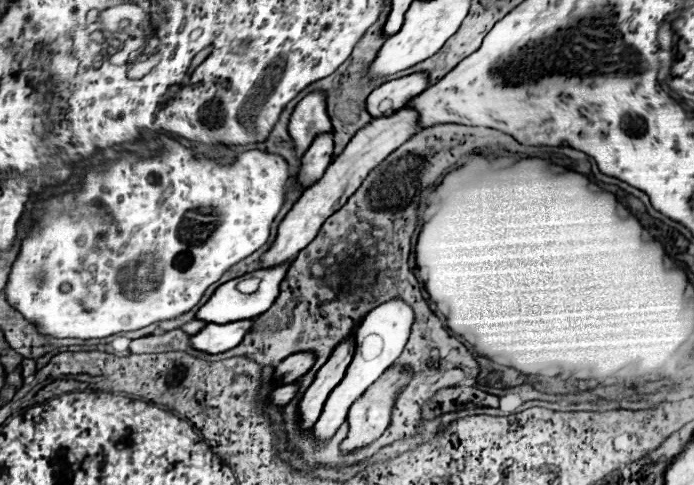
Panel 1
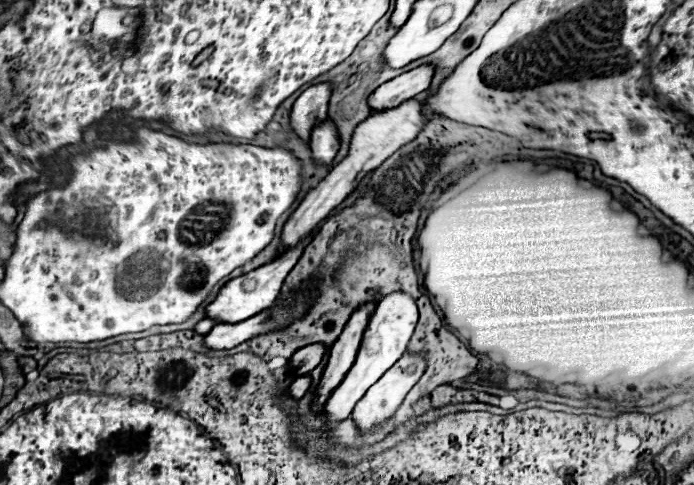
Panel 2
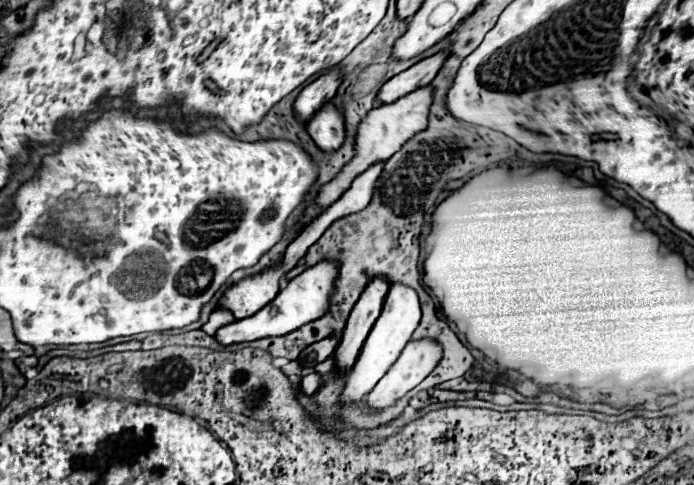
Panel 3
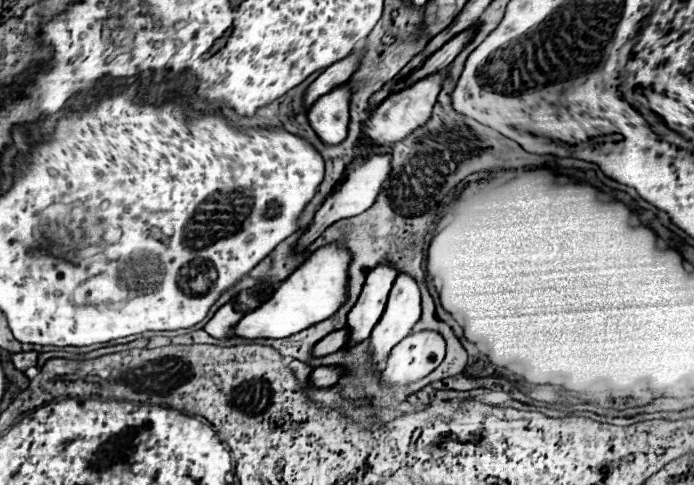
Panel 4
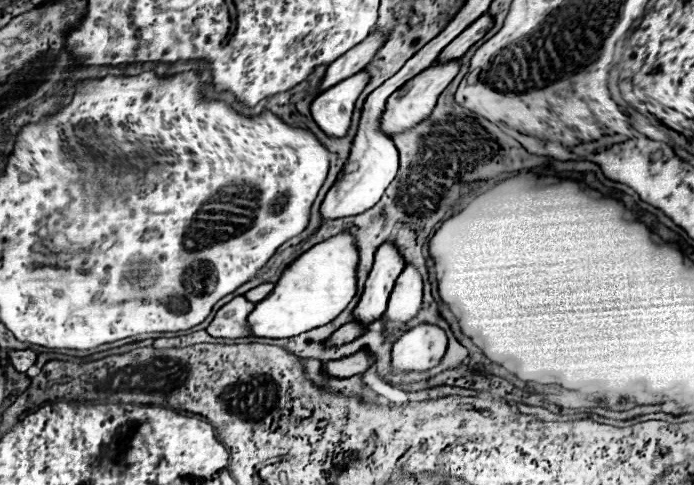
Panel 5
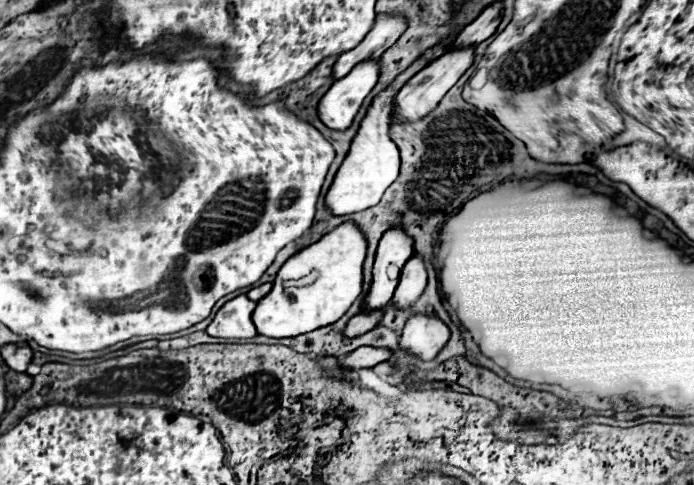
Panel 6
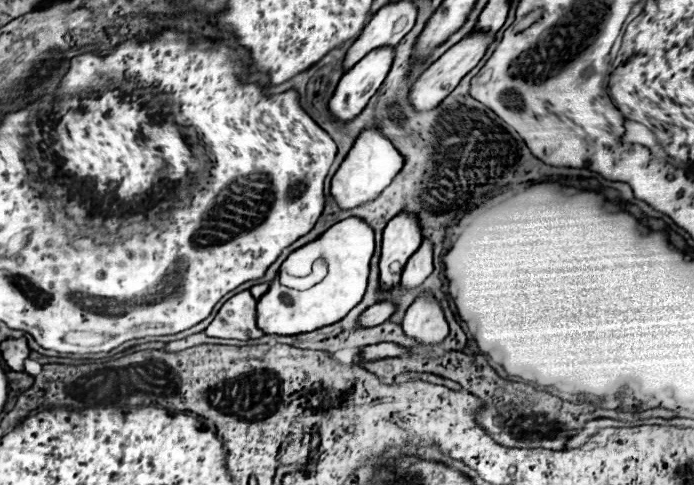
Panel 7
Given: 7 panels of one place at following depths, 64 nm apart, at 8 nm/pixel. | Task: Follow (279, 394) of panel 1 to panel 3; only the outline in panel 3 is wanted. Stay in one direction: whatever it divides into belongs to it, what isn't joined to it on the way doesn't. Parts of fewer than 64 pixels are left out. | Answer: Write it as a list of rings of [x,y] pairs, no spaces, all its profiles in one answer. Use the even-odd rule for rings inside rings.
[[[310,372],[310,374],[306,374],[306,376],[302,378],[302,382],[300,382],[300,392],[310,396],[310,394],[314,394],[320,386],[322,386],[322,376],[316,374],[316,372]]]

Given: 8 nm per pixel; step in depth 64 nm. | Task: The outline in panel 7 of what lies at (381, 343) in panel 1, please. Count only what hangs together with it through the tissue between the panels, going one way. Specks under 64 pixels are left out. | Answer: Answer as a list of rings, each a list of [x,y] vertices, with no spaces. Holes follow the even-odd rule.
[[[424,240],[402,272],[404,288],[408,290],[416,288],[432,274],[432,270],[434,270],[434,244],[430,240]]]

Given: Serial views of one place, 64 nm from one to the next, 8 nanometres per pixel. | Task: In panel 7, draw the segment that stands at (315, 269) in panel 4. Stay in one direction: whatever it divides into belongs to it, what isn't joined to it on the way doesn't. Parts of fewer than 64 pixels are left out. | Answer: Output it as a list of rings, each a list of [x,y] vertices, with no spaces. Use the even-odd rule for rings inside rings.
[[[346,218],[342,222],[336,222],[316,240],[294,250],[282,262],[282,268],[290,274],[308,274],[314,260],[318,260],[320,256],[324,256],[328,262],[328,274],[322,282],[314,284],[312,288],[298,292],[282,286],[278,278],[270,282],[268,292],[258,300],[258,326],[266,334],[294,336],[342,320],[362,300],[366,292],[370,276],[370,260],[374,256],[374,230],[362,218]]]

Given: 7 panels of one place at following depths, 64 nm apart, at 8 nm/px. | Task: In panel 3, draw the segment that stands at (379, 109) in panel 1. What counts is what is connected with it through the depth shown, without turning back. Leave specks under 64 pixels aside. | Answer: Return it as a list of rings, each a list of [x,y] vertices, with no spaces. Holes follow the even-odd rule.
[[[438,52],[418,64],[414,64],[412,68],[396,74],[394,78],[390,78],[378,92],[378,100],[376,104],[388,104],[394,102],[396,98],[400,98],[402,94],[408,94],[420,86],[426,86],[434,80],[434,76],[438,74],[438,70],[442,68],[442,64],[446,62],[450,52]]]

